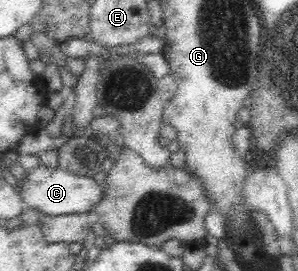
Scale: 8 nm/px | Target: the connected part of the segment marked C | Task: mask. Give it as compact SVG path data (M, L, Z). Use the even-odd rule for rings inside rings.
M39 166L32 172L26 172L26 175L27 179L22 185L21 191L19 191L19 195L23 199L23 210L27 207L35 207L44 215L59 216L88 213L107 194L106 186L99 184L95 178L78 176L59 167Z

